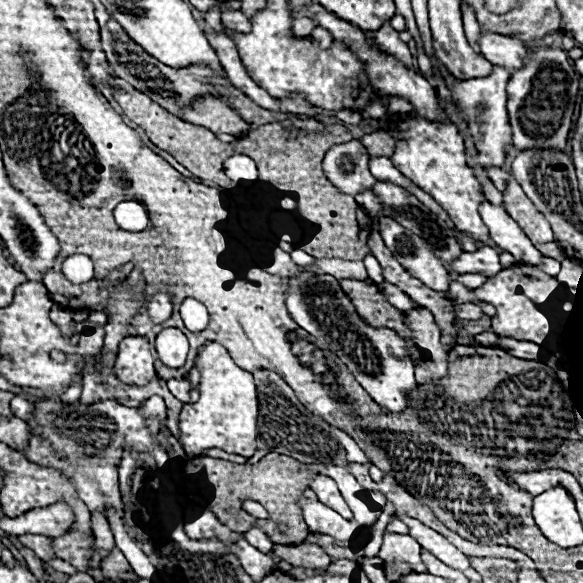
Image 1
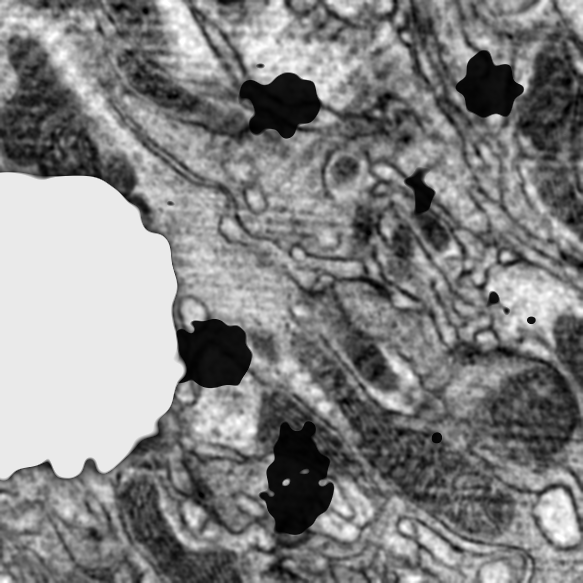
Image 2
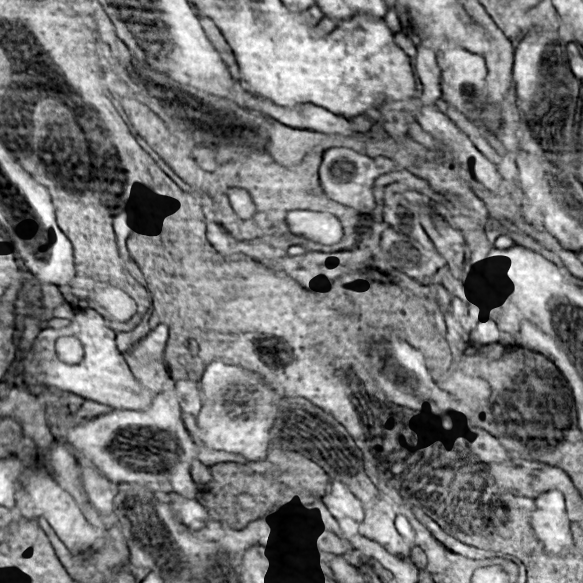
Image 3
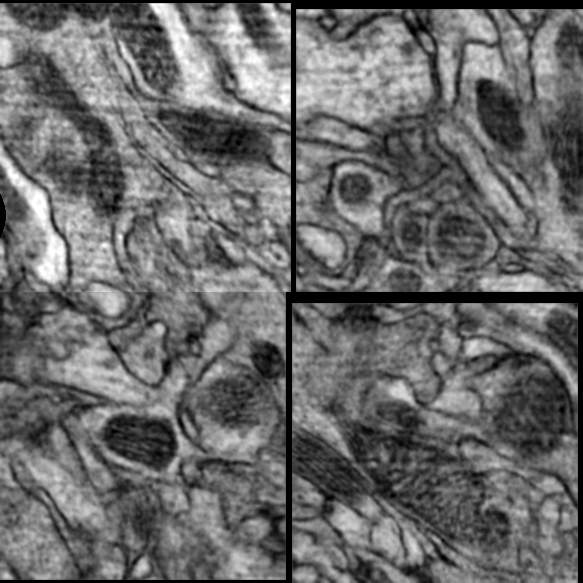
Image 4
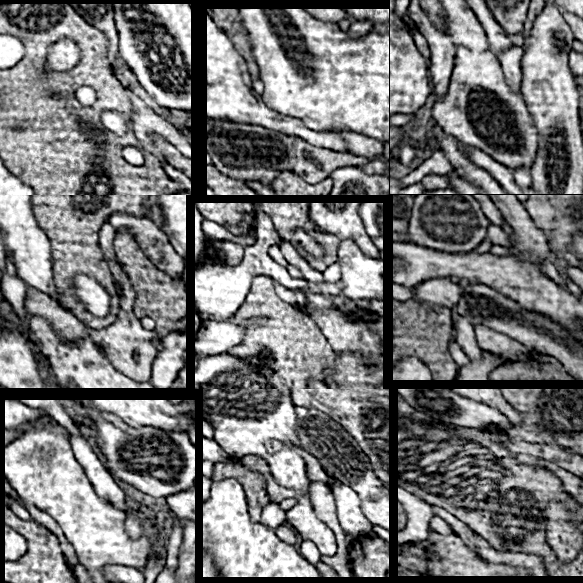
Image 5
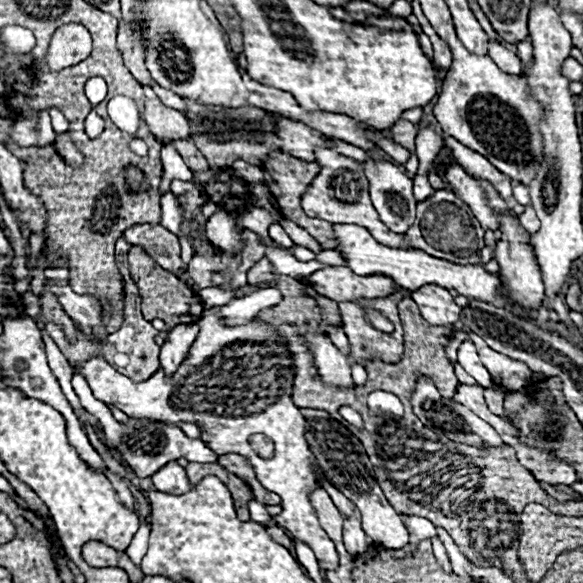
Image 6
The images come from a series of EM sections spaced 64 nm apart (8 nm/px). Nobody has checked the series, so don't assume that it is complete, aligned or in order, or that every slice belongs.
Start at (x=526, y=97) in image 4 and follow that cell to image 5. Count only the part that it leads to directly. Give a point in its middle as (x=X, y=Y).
(x=511, y=61)

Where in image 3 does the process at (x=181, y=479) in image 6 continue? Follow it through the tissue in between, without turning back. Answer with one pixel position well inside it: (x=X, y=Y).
(x=190, y=511)

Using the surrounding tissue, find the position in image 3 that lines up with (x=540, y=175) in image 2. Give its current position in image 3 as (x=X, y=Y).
(x=537, y=166)

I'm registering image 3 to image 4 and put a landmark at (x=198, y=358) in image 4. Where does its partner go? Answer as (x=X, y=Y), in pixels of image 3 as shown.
(x=198, y=359)

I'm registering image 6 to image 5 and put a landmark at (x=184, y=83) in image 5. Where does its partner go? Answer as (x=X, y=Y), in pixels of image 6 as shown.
(x=181, y=62)

